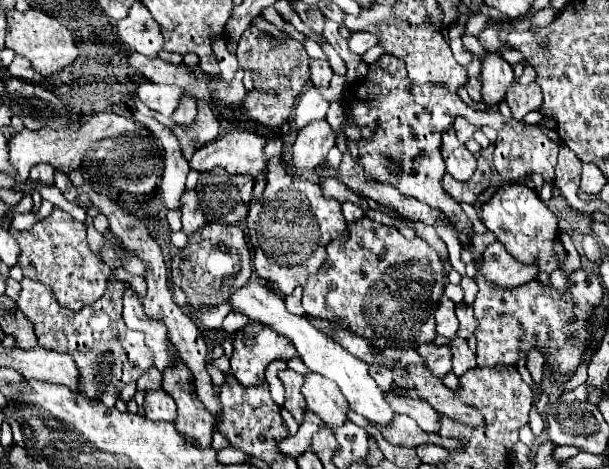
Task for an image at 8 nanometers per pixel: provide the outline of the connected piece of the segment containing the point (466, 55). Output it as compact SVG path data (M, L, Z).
M467 16L459 18L459 26L449 28L449 46L451 46L451 50L453 50L455 60L457 60L461 66L467 66L467 64L471 62L471 58L473 58L471 52L467 50L464 45L461 44L461 40L459 40L459 34L463 32L463 20L465 20L465 18L467 18Z

